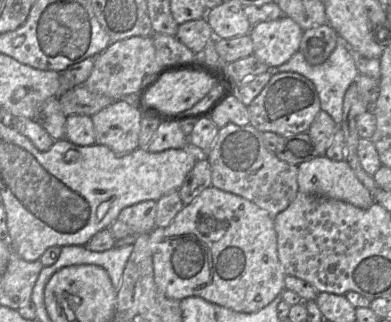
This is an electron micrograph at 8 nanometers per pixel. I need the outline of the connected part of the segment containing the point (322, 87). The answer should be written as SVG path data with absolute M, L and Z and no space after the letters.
M337 44L323 64L311 65L306 61L302 53L297 51L289 61L271 70L273 70L273 74L278 72L296 72L309 79L318 92L321 110L329 114L334 122L340 126L343 117L345 93L359 76L356 67L356 57L357 55L353 50L349 51L341 44Z

